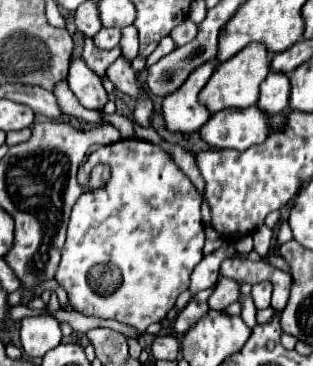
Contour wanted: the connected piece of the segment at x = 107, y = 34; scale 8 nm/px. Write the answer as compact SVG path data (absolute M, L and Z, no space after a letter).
M102 28L94 36L96 46L118 46L118 42L120 42L120 30L118 28Z

